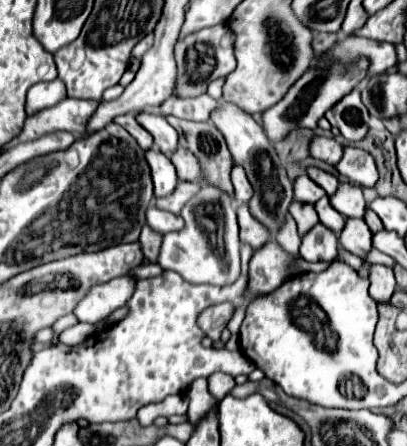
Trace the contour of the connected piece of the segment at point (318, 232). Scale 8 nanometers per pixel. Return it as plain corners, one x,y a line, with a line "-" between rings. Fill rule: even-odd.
323,224
313,226
303,238
299,246
299,256
307,262
319,262
319,260
335,260
337,258
337,236
325,228

